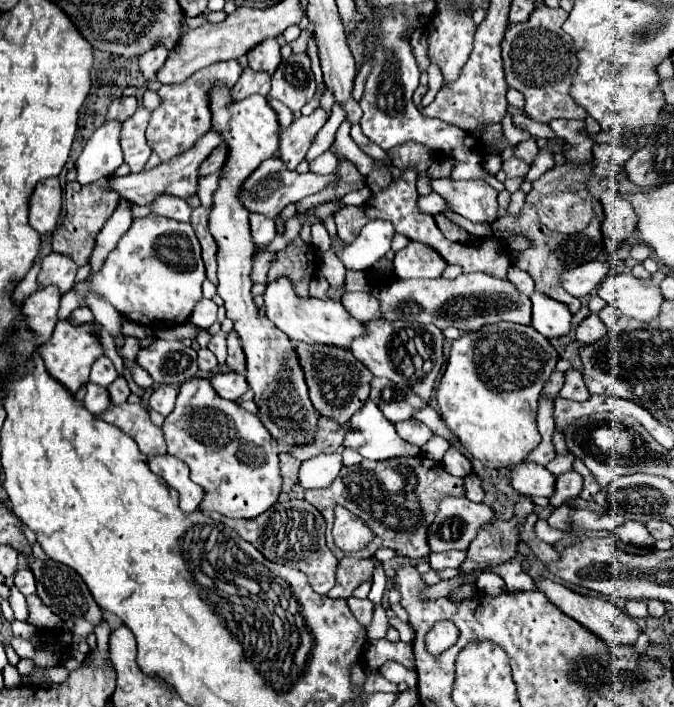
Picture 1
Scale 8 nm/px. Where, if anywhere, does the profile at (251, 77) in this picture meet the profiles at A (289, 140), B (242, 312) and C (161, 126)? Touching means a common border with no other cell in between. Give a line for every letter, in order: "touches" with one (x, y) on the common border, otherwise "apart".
A: apart
B: touches (246, 96)
C: touches (238, 78)

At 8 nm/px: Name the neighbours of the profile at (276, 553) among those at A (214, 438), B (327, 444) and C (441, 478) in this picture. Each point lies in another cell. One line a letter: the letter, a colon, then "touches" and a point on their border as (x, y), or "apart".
A: touches (241, 517)
B: apart
C: touches (325, 527)

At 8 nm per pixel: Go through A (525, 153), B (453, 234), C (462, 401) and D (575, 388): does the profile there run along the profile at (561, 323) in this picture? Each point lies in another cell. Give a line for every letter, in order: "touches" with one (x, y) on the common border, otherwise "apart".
A: apart
B: apart
C: touches (539, 332)
D: apart

